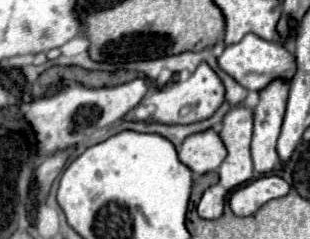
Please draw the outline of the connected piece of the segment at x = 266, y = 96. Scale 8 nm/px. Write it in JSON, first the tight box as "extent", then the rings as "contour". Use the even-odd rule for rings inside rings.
{"extent":[252,78,290,174],"contour":[[[284,78],[272,80],[260,90],[260,102],[254,110],[254,136],[252,136],[252,162],[256,174],[274,172],[280,158],[276,154],[276,140],[286,112],[286,98],[290,82]]]}

